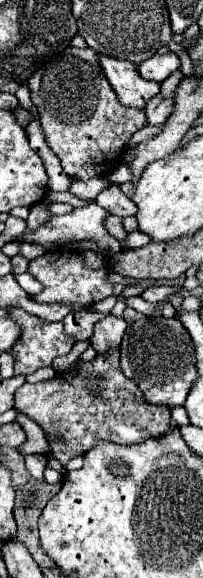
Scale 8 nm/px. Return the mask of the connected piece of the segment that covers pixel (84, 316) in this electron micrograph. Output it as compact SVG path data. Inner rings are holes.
M87 310L71 312L63 318L63 332L75 340L89 340L95 322L101 320L103 316L105 314L95 314L95 312L87 312Z

